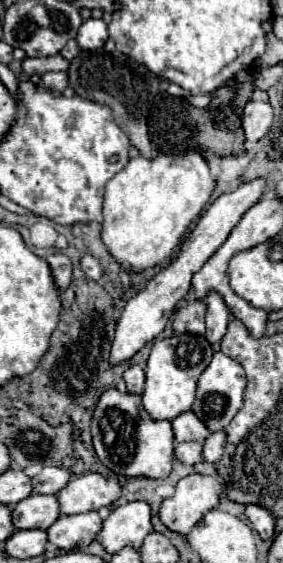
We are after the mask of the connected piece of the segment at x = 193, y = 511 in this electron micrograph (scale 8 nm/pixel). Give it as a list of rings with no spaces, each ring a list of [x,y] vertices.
[[[190,474],[176,484],[174,496],[160,506],[160,520],[174,532],[188,534],[206,512],[218,506],[222,484],[214,476]]]

